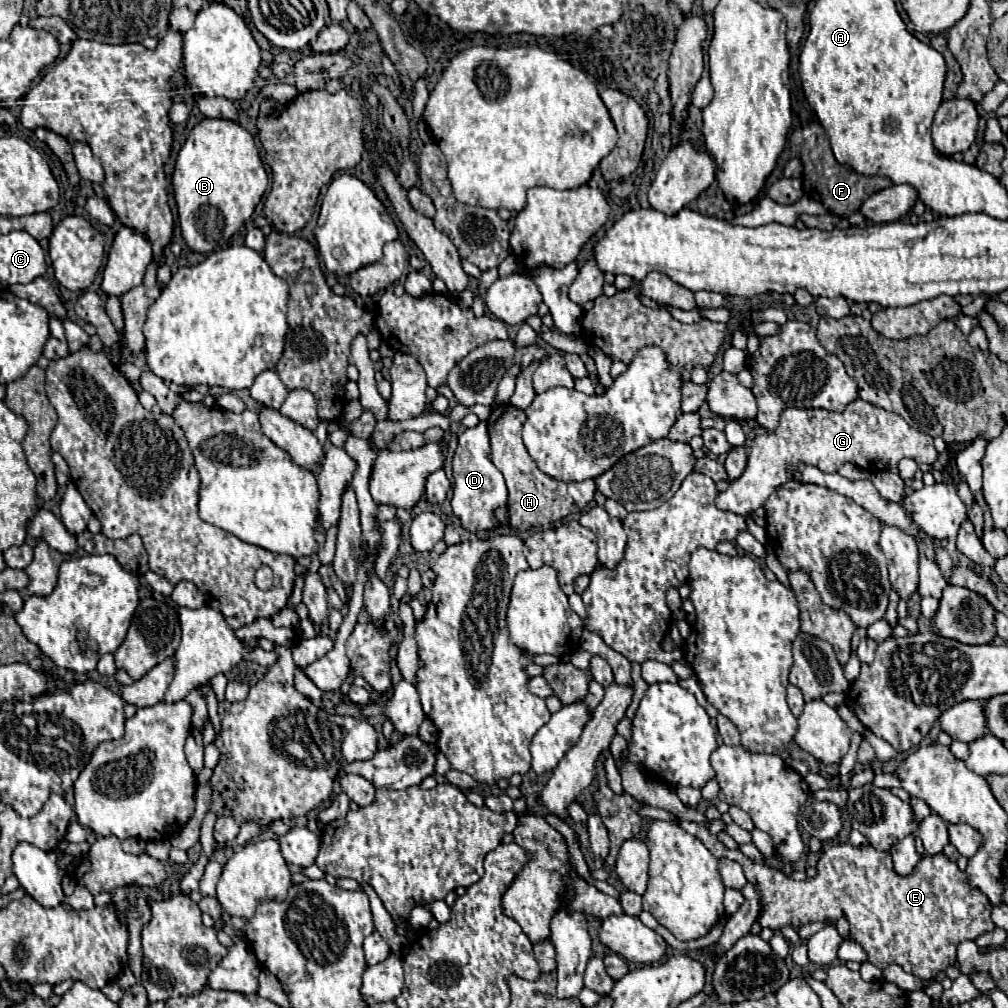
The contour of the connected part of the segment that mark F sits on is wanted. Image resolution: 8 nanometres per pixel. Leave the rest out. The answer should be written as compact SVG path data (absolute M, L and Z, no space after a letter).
M810 122L808 126L792 132L790 150L792 150L792 156L800 158L804 164L802 186L804 186L806 196L820 200L828 212L834 212L840 216L850 216L860 210L860 206L866 198L892 186L892 180L886 176L864 176L864 174L856 174L856 172L844 168L842 164L838 164L832 150L830 150L830 142L828 142L824 128L816 122Z

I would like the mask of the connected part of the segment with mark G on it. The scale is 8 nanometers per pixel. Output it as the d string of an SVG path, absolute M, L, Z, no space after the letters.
M862 398L850 402L840 414L828 410L788 408L780 416L778 430L754 438L744 474L730 482L728 490L718 494L716 506L734 514L752 514L774 490L778 490L778 486L792 480L792 462L808 462L824 472L838 472L844 462L852 462L868 472L882 468L898 472L898 462L902 458L914 458L918 464L932 464L938 458L938 452L932 444L932 436L914 430L894 412L864 402Z

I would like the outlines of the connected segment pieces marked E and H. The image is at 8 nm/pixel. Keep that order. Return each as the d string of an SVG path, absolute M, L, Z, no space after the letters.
M680 822L680 826L688 834L696 836L716 858L724 858L724 856L732 858L744 868L748 882L754 884L760 894L762 908L758 914L758 922L762 928L770 928L778 932L784 926L792 926L794 930L798 930L800 926L816 920L836 922L844 914L848 918L852 940L864 948L864 952L868 954L868 960L880 970L884 970L888 964L898 964L904 972L910 972L918 978L926 978L926 980L936 978L938 972L946 970L956 962L956 948L960 942L976 940L980 934L994 930L994 922L990 918L990 910L992 910L990 900L978 888L972 888L966 872L960 870L956 862L948 860L944 854L924 856L916 864L916 870L910 876L900 876L894 872L892 858L888 852L878 852L872 846L854 848L850 844L832 844L824 848L818 860L818 874L810 880L796 882L786 874L782 874L780 870L752 862L740 850L728 850L724 844L716 840L716 836L708 832L706 826L700 826L694 822Z
M500 404L492 410L488 418L488 434L490 434L490 446L492 446L492 462L494 466L504 474L506 486L508 486L508 522L514 532L528 532L530 528L556 522L568 514L578 514L586 508L586 504L594 498L596 484L594 480L582 480L582 482L562 482L548 474L544 474L532 456L528 454L524 442L522 442L522 424L524 424L524 412L520 408L514 408L512 404Z

